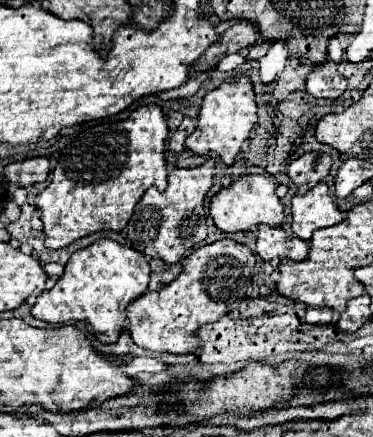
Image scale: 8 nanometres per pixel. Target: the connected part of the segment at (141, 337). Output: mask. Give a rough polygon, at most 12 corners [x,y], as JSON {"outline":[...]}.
{"outline":[[230,238],[128,306],[140,348],[190,354],[196,330],[240,306],[254,254]]}

